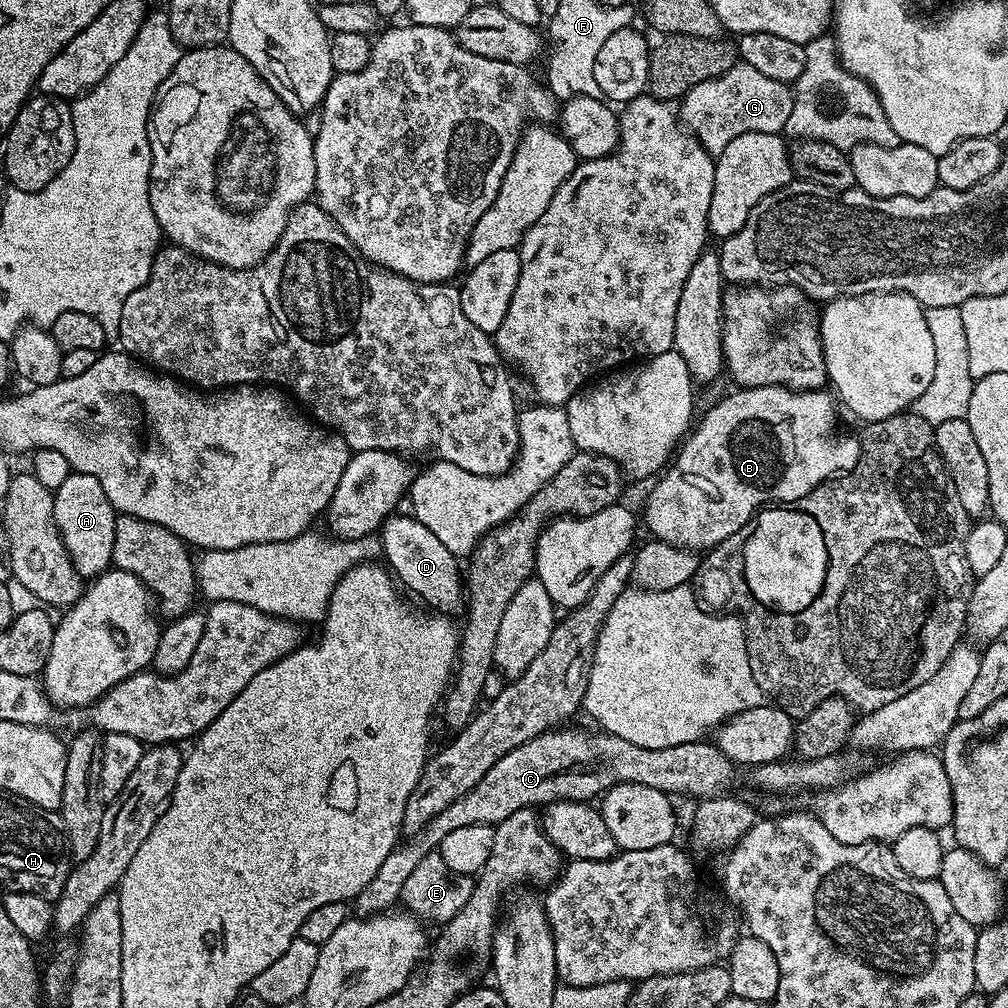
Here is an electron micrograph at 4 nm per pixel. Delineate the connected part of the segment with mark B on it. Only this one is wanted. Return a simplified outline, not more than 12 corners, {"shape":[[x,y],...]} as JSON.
{"shape":[[737,387],[642,512],[689,550],[851,472],[831,391]]}

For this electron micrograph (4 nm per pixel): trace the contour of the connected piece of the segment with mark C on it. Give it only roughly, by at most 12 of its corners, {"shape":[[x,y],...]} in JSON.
{"shape":[[557,726],[397,843],[356,895],[389,911],[458,826],[495,826],[615,784],[719,796],[738,771],[712,742],[650,750]]}

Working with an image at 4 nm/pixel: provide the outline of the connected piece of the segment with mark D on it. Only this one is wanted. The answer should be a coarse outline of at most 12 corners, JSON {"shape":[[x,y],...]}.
{"shape":[[415,515],[378,529],[387,567],[428,606],[466,596],[458,559]]}

